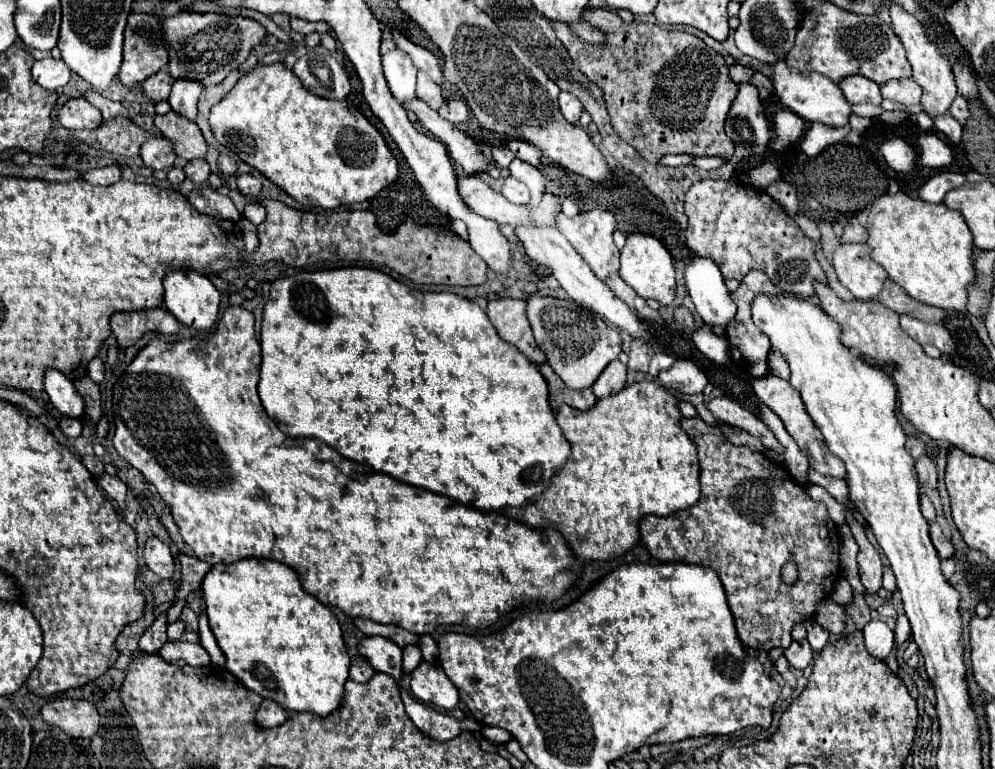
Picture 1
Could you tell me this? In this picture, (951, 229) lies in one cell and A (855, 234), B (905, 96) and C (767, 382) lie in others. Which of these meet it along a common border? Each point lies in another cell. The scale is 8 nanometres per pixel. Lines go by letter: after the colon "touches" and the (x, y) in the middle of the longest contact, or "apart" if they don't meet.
A: touches (867, 232)
B: apart
C: apart

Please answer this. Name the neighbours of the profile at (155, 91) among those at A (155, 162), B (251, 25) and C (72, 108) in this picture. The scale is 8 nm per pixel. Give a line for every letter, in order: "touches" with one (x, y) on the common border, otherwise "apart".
A: apart
B: touches (170, 74)
C: apart

